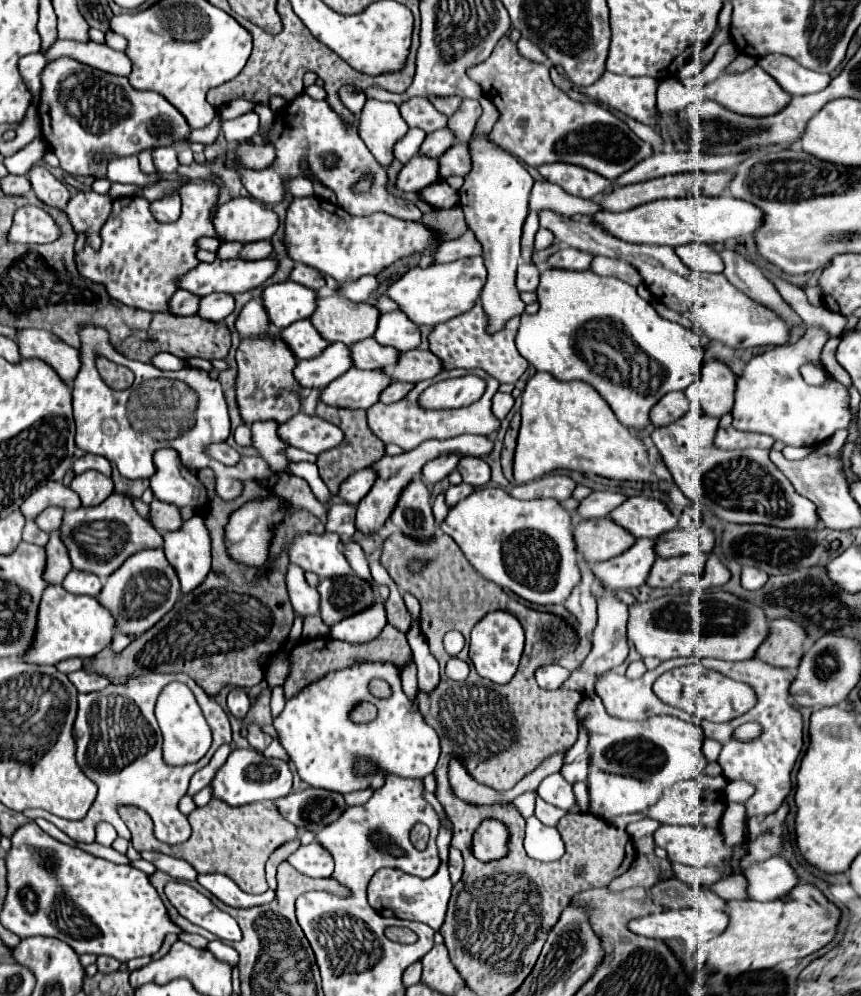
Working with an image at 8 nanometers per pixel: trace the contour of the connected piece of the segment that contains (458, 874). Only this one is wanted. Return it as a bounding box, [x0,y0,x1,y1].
[448,847,464,884]

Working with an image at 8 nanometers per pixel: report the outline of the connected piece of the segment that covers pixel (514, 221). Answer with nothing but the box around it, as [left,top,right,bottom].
[460,133,534,331]

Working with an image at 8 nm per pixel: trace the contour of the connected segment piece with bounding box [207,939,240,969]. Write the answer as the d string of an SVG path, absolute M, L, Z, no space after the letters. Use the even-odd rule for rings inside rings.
M219 939L209 942L207 949L212 952L218 960L228 963L232 969L234 969L234 967L238 965L238 961L240 961L240 955L238 955L237 951Z

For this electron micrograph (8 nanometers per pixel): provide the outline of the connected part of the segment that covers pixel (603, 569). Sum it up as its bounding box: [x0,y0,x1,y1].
[592,539,656,589]

